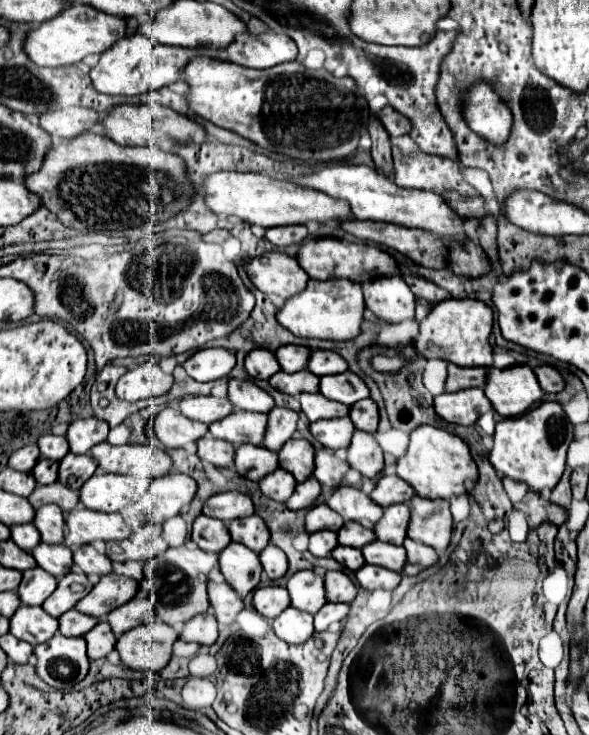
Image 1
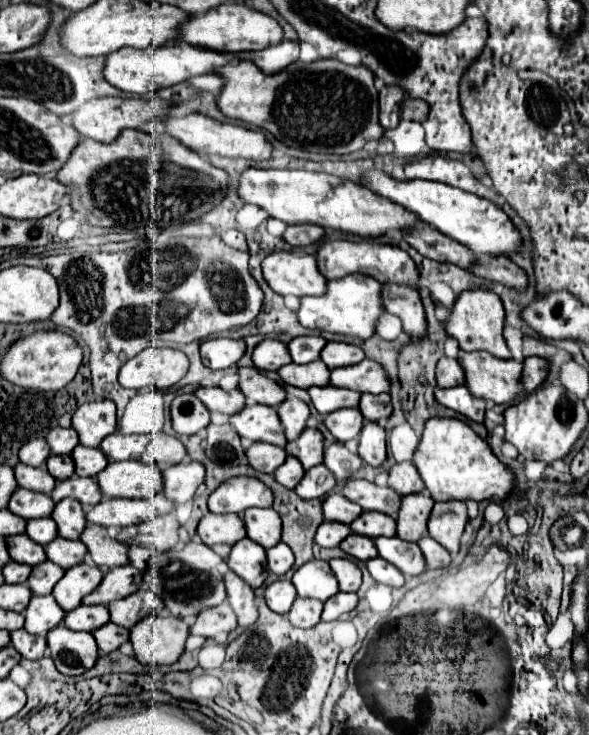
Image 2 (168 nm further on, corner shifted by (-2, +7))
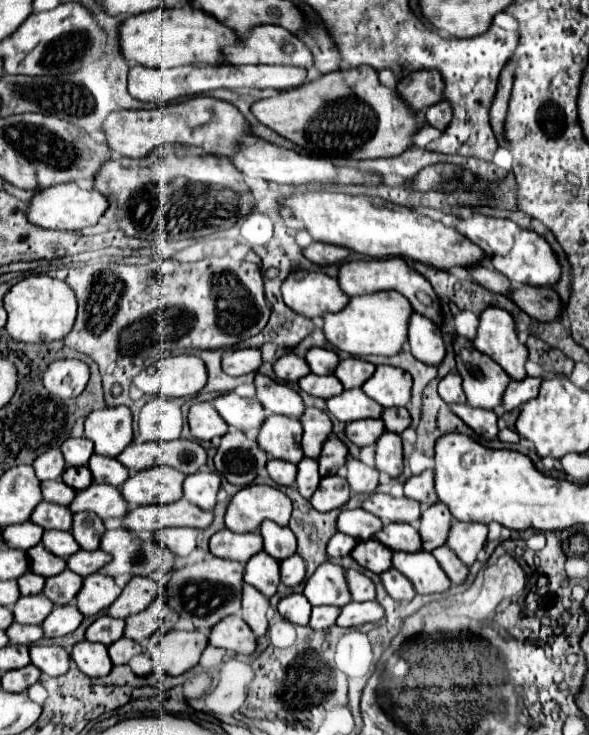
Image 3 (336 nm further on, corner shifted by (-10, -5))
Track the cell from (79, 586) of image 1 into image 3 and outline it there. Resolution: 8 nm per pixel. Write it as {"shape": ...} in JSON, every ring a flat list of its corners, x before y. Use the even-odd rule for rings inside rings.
{"shape":[[96,572,84,578,84,586,76,596,76,606,84,616,94,616,100,610,106,610,120,596,120,592,122,590,114,584,114,578]]}

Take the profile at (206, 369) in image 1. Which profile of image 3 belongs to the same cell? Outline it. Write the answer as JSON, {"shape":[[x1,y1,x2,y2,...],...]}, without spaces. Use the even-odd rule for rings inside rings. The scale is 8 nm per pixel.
{"shape":[[242,348,242,350,226,350,222,358,222,368,230,376,244,376,256,372,262,364,262,354,258,348]]}

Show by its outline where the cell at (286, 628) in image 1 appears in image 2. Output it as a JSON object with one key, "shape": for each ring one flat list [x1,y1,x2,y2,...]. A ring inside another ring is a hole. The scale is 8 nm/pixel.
{"shape":[[296,598,288,612,288,620,298,628,312,628,320,622,320,614,322,614,322,604,318,600]]}

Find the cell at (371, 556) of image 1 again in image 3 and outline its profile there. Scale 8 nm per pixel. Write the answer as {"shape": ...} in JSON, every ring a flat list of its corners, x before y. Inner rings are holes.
{"shape":[[394,552,392,564,414,584,418,594,446,592,452,586,430,552]]}

